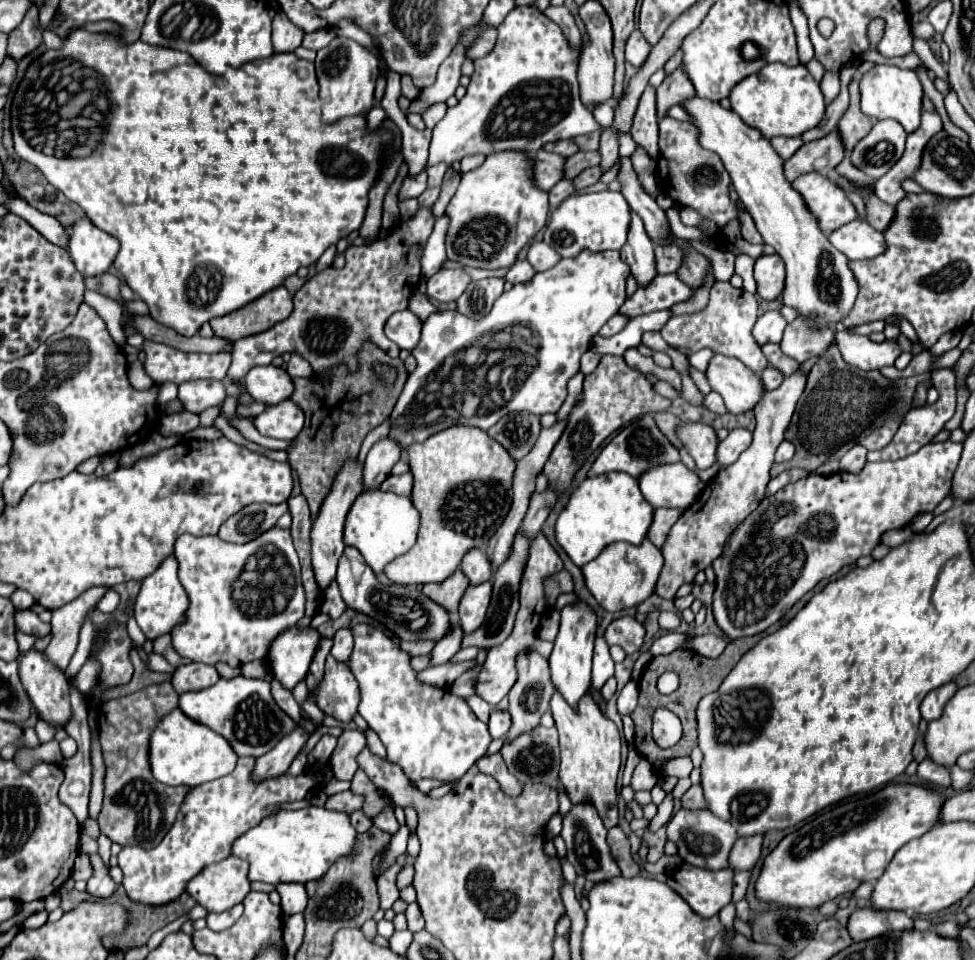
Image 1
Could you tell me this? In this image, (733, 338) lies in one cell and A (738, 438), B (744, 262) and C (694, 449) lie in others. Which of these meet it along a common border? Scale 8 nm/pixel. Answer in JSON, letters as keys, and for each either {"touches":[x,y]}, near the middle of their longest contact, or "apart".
{"A":"apart","B":{"touches":[748,291]},"C":"apart"}

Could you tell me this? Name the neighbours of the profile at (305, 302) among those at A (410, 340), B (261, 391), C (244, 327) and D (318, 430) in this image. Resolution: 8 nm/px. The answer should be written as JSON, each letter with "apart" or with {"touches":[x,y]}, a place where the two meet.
{"A":{"touches":[384,327]},"B":{"touches":[252,368]},"C":{"touches":[270,327]},"D":{"touches":[358,361]}}

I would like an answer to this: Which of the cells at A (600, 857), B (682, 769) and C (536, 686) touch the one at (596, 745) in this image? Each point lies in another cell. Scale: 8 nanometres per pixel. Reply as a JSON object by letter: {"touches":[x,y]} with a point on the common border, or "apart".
{"A":{"touches":[596,812]},"B":"apart","C":{"touches":[550,699]}}

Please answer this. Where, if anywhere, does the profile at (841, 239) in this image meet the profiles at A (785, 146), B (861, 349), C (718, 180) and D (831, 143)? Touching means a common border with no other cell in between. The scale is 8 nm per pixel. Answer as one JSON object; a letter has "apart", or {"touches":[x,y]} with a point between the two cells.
{"A":"apart","B":"apart","C":"apart","D":"apart"}

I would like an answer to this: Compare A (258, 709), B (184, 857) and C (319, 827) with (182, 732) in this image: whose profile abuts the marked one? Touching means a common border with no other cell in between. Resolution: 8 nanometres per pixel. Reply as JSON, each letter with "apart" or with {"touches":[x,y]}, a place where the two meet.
{"A":{"touches":[210,728]},"B":{"touches":[217,778]},"C":"apart"}

